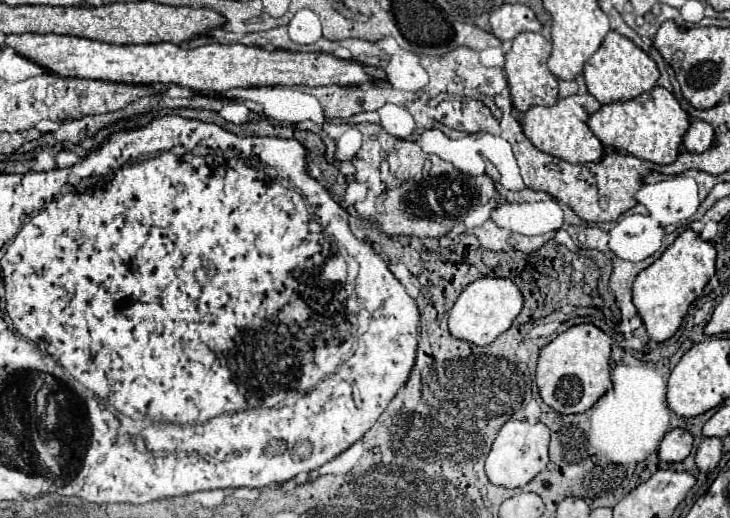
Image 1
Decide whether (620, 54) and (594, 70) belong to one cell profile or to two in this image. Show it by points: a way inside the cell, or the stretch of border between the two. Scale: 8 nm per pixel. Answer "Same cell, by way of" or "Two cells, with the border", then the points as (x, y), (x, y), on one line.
Same cell, by way of (622, 55), (625, 65), (618, 67), (604, 68)

